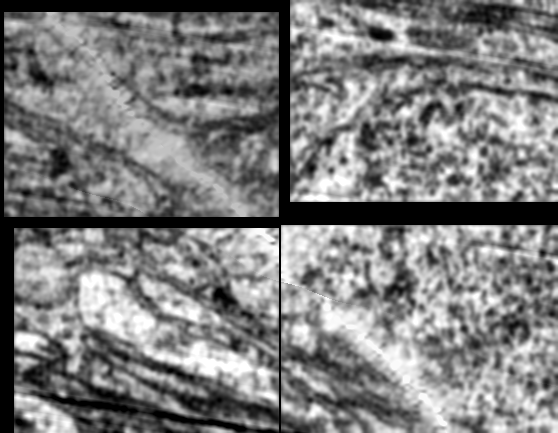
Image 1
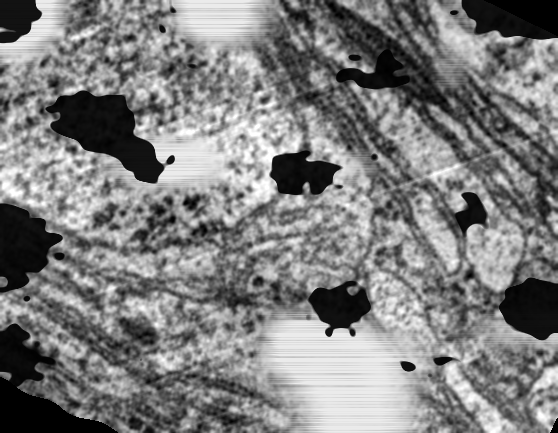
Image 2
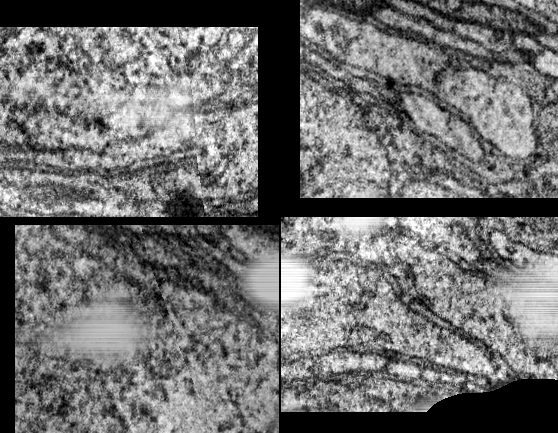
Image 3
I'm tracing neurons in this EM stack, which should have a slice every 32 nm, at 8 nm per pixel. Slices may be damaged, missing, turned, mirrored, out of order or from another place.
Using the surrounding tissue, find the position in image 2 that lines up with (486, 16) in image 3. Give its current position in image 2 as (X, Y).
(523, 150)

